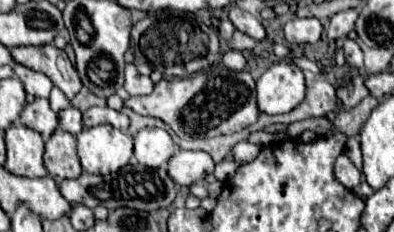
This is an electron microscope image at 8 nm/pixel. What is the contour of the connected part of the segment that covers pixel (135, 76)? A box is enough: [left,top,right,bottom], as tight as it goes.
[125,63,153,95]

